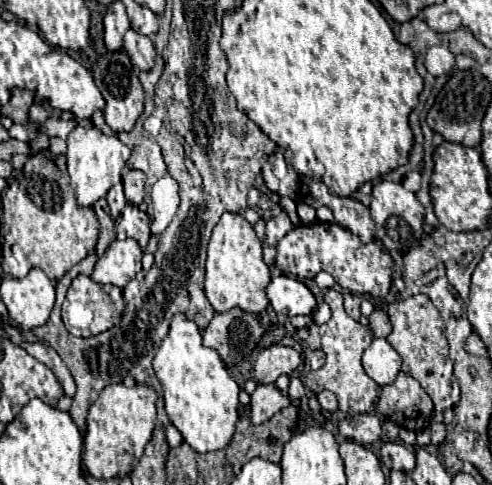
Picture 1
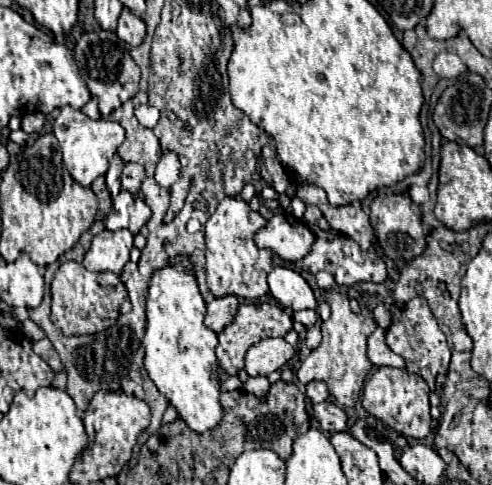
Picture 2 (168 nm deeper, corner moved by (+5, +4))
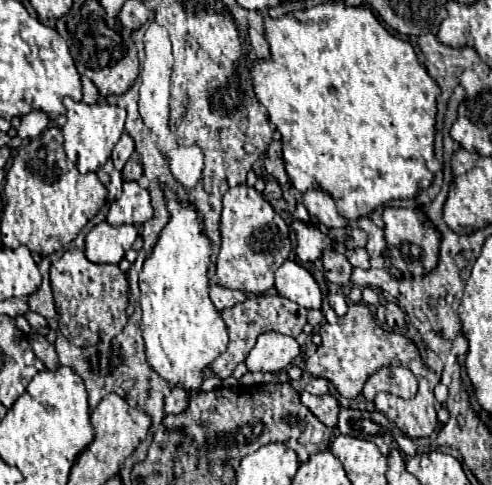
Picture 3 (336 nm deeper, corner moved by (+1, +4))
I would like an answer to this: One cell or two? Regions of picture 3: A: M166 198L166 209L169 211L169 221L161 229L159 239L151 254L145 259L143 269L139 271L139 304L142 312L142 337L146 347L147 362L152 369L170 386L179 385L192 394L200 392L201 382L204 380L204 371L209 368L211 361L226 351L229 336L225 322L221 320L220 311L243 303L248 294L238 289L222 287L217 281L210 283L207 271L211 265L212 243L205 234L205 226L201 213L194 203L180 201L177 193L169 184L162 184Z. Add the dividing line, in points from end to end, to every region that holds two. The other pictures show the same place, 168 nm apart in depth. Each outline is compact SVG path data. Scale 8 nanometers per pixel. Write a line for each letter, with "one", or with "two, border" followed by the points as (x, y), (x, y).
A: two, border (211, 283), (208, 287), (208, 296), (212, 304), (219, 311)

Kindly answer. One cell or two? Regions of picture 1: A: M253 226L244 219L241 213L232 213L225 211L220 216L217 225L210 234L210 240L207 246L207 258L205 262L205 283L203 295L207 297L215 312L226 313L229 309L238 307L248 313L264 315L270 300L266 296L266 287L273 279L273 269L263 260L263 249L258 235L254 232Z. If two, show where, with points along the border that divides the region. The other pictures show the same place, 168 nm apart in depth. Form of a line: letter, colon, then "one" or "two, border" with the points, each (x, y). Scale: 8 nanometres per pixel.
A: one

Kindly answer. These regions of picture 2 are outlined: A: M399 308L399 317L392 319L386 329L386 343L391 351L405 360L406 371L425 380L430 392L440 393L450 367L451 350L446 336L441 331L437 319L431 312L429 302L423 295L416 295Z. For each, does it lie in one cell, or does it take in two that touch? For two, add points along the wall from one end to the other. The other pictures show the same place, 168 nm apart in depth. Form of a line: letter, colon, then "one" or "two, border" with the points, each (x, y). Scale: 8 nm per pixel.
A: one

